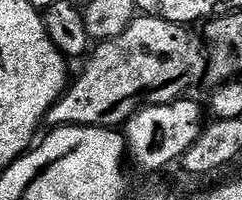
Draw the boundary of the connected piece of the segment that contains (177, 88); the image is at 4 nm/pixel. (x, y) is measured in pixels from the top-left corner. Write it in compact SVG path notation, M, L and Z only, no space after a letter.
M136 16L134 23L117 39L98 42L90 50L79 78L72 80L60 97L59 102L47 112L46 124L51 127L60 125L84 125L98 129L115 129L126 126L130 117L149 105L170 105L178 101L190 85L204 80L207 70L207 46L204 38L195 34L194 28L178 25L160 17Z

